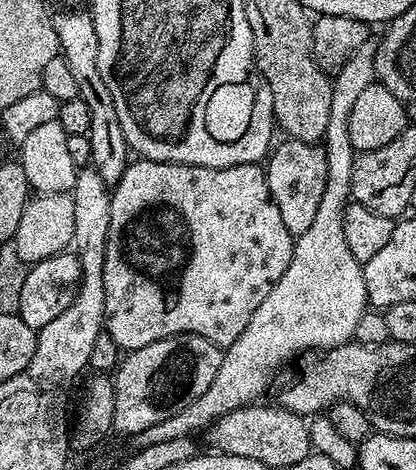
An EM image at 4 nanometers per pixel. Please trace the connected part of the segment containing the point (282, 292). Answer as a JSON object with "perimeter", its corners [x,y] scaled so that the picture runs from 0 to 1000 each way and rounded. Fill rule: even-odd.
{"perimeter":[[[887,81],[820,140],[815,153],[803,155],[796,170],[796,215],[791,217],[791,268],[781,277],[772,313],[781,328],[786,347],[786,368],[781,370],[781,406],[772,413],[772,430],[762,438],[762,455],[752,462],[752,472],[733,498],[707,504],[709,530],[700,543],[695,566],[685,566],[685,583],[666,591],[656,617],[637,626],[637,643],[608,660],[599,677],[599,694],[579,702],[579,719],[560,728],[538,747],[531,787],[522,787],[522,804],[512,804],[512,815],[502,819],[502,830],[474,847],[474,855],[454,855],[445,872],[435,872],[413,889],[401,889],[389,898],[377,898],[370,906],[358,906],[351,915],[320,930],[313,930],[310,945],[320,957],[349,955],[356,949],[377,949],[380,943],[397,940],[399,934],[462,930],[495,913],[522,889],[550,881],[572,868],[596,866],[635,849],[632,834],[651,826],[651,815],[661,809],[661,798],[707,762],[716,749],[728,749],[736,740],[748,745],[784,745],[808,740],[837,730],[851,717],[858,702],[858,683],[868,679],[868,668],[885,662],[882,619],[877,617],[877,591],[873,589],[873,562],[849,549],[849,538],[839,532],[839,521],[829,517],[829,489],[825,487],[825,457],[834,436],[844,426],[844,389],[849,387],[849,345],[856,336],[856,319],[849,302],[839,302],[839,243],[849,236],[849,217],[858,217],[861,204],[873,198],[889,179],[904,177],[901,157],[901,117],[911,104],[911,85]]]}

